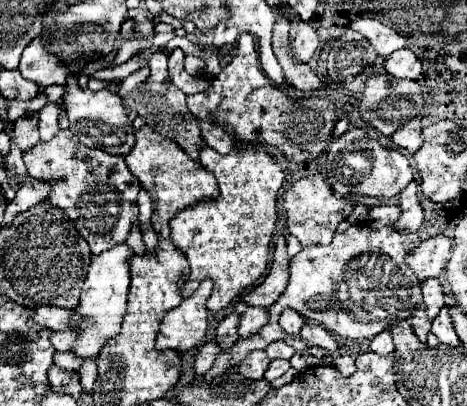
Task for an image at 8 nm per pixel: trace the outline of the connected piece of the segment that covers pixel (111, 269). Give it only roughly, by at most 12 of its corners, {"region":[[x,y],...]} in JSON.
{"region":[[132,248],[94,256],[72,310],[70,352],[96,358],[120,332]]}

